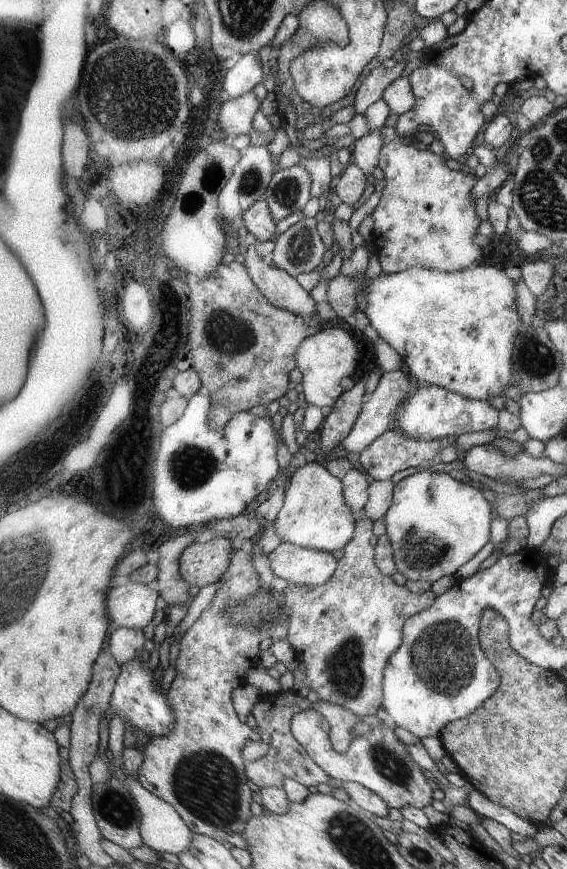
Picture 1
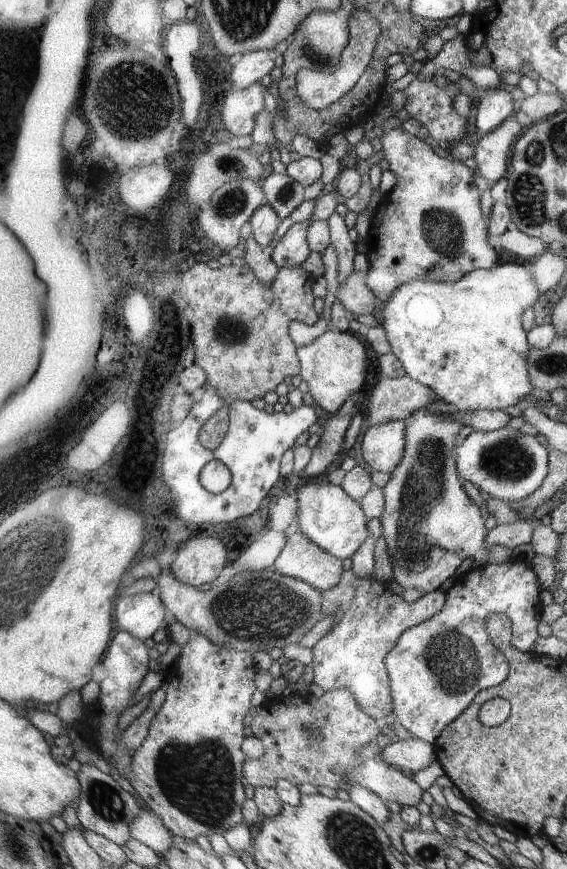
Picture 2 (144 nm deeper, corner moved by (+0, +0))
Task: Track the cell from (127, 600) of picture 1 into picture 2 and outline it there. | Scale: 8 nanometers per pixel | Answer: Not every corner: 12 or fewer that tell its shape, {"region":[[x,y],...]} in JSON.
{"region":[[159,592],[117,598],[121,630],[149,640],[165,626]]}

